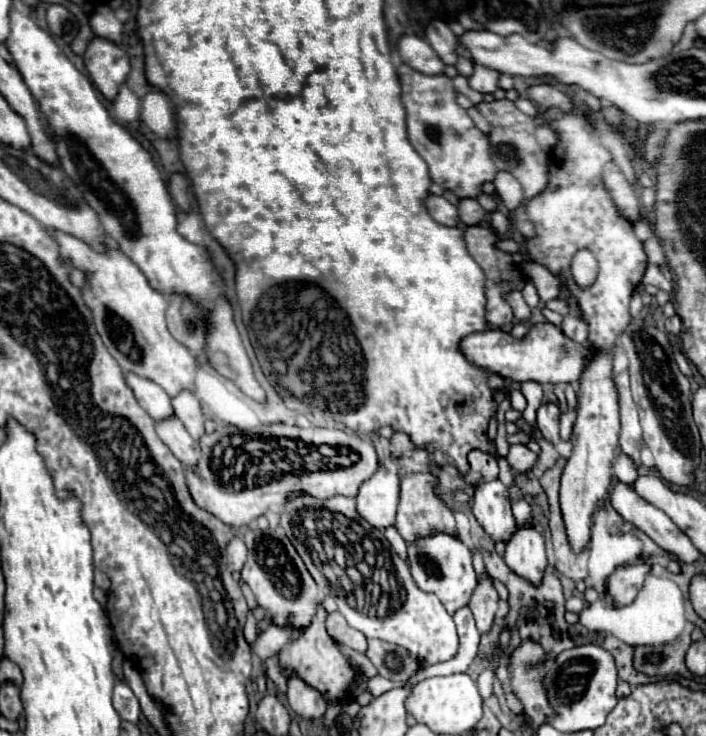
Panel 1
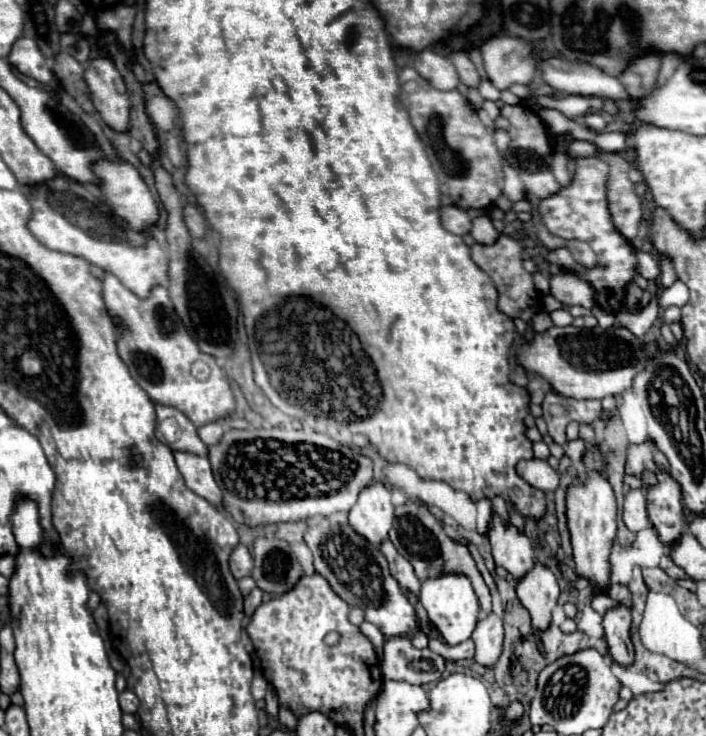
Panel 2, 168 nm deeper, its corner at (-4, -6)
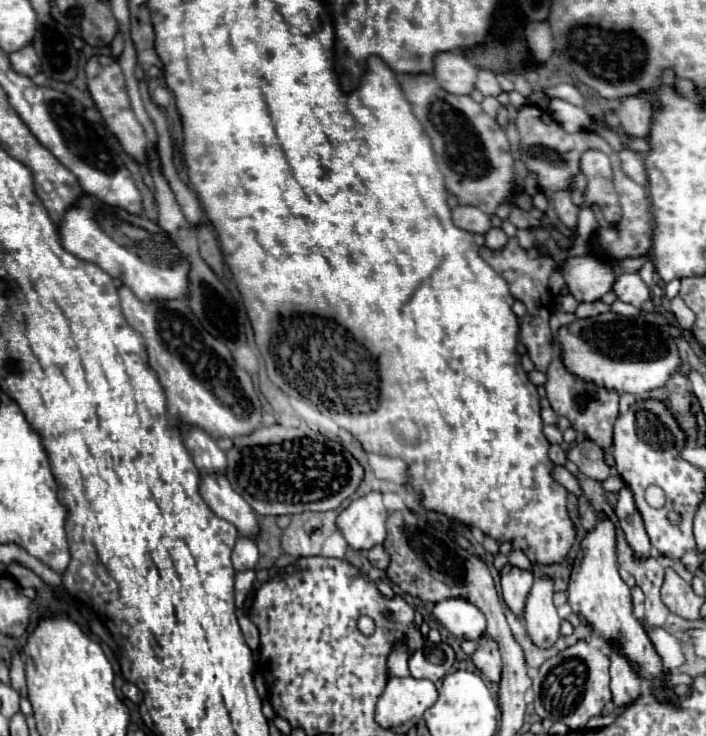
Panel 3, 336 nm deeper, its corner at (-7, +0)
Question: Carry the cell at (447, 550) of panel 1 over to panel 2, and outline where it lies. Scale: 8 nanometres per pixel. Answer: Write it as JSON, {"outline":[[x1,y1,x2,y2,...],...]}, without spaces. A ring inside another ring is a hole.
{"outline":[[447,572,437,578,425,578,421,582,419,600,429,614,429,620,441,632,441,636,445,638,445,642,449,646,457,646,457,644,465,642,471,636,471,632,475,630,475,624,479,618,479,600,473,592,471,580,465,574]]}

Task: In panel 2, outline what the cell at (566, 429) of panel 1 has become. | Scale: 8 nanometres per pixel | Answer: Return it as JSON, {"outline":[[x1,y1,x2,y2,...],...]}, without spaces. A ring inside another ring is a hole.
{"outline":[[581,438,571,440,571,442,567,442,567,446,565,446,565,456,569,456,573,462,581,462,583,452,585,452,585,442,583,442]]}

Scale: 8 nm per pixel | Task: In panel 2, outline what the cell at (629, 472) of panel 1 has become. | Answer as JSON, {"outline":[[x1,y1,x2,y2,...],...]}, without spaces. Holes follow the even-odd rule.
{"outline":[[644,487,631,489,627,492,623,520,631,532,647,528,649,514,647,513,646,489]]}

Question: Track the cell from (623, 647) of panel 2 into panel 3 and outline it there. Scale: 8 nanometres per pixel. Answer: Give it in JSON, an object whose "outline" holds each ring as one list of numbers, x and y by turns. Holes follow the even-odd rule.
{"outline":[[612,652,610,662,612,702,616,708,628,708,640,698,640,678,636,676,636,668,620,652]]}

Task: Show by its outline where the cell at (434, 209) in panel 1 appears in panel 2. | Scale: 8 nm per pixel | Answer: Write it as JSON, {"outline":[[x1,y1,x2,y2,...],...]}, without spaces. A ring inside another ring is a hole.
{"outline":[[441,206,439,210,441,216,441,224,445,230,449,230,451,234,463,236,471,230,471,218,467,216,465,210,457,208,457,206]]}

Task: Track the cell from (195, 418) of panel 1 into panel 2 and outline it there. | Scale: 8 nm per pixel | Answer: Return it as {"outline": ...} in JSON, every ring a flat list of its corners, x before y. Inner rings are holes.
{"outline":[[213,420,213,422,207,422,203,426,197,428,197,434,201,436,201,442,205,446,213,446,219,442,219,438,223,436,223,424,219,420]]}

